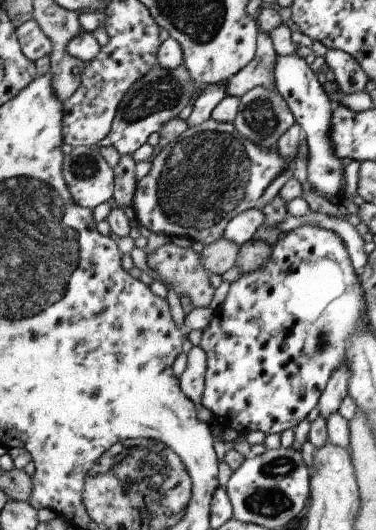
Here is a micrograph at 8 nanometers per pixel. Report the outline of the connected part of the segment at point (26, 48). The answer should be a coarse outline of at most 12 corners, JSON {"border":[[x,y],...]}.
{"border":[[32,18],[16,28],[20,51],[35,61],[51,41]]}

